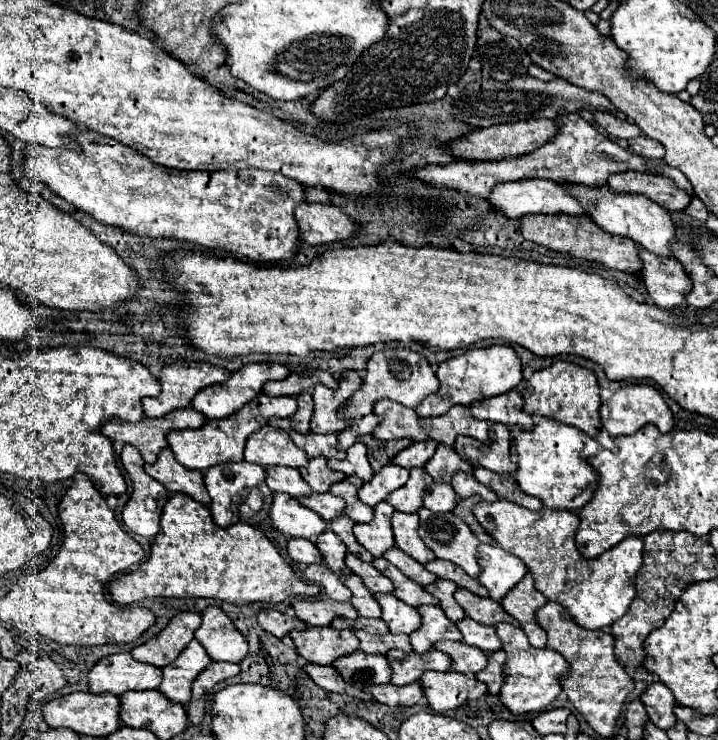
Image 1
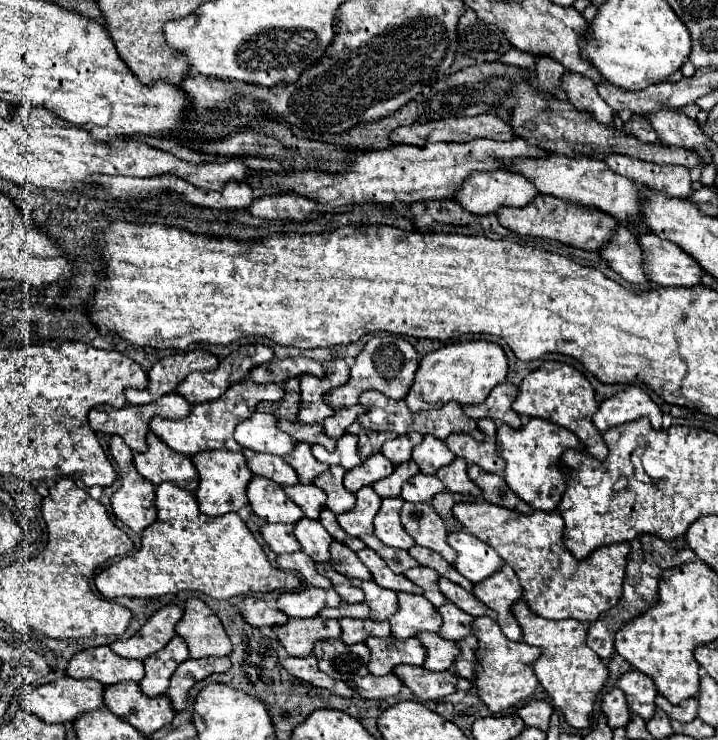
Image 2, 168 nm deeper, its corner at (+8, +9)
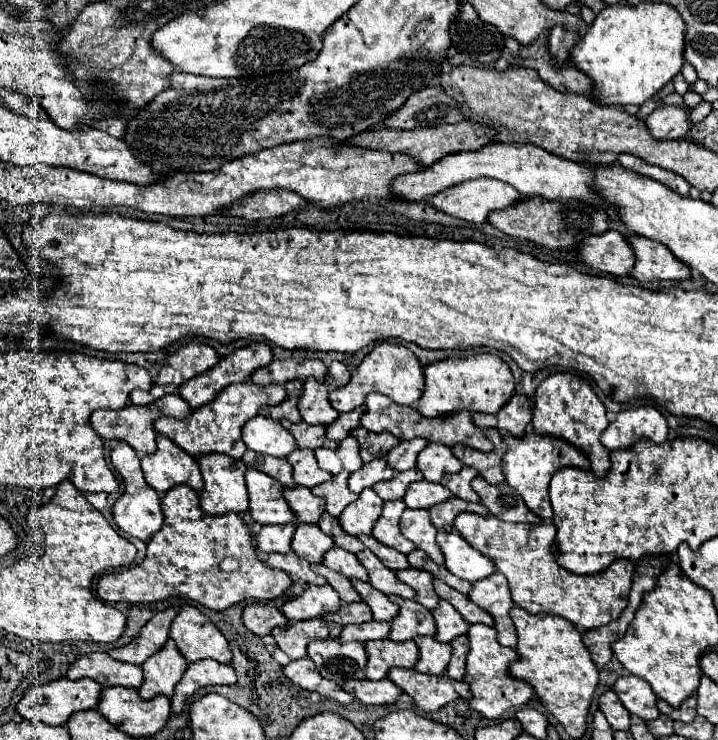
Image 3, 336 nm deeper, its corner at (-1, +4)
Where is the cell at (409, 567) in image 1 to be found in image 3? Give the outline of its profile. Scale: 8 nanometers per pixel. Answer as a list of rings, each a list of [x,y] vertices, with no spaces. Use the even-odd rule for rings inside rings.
[[[359,535],[359,539],[361,539],[361,543],[367,547],[367,549],[371,549],[389,569],[393,569],[393,571],[401,571],[403,567],[407,567],[407,555],[403,555],[403,553],[399,553],[399,551],[395,551],[395,549],[391,549],[391,547],[387,547],[387,545],[383,545],[383,543],[379,543],[375,537],[367,537],[367,535]]]

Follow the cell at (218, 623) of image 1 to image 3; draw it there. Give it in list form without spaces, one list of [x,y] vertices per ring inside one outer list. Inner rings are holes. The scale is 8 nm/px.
[[[185,605],[173,619],[171,639],[175,639],[189,663],[207,657],[219,663],[231,661],[231,649],[225,635],[193,605]]]

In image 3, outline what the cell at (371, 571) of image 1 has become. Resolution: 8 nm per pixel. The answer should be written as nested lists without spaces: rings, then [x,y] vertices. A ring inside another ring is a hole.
[[[333,547],[331,551],[327,551],[325,559],[323,559],[323,565],[327,565],[329,569],[345,575],[345,577],[355,577],[355,579],[361,579],[361,581],[369,581],[369,575],[367,575],[367,569],[359,563],[357,555],[345,551],[345,549],[339,549],[339,547]]]

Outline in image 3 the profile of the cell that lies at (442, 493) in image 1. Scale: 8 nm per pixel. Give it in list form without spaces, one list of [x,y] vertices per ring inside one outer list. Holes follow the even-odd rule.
[[[423,479],[423,481],[411,483],[403,501],[409,509],[429,509],[441,501],[447,501],[449,497],[451,497],[451,491],[447,491],[447,487],[443,487],[441,483],[431,483]]]

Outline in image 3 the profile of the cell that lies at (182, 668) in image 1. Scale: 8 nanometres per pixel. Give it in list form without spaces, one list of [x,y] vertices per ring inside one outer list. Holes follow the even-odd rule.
[[[169,639],[163,649],[155,655],[151,655],[143,665],[143,673],[145,673],[145,681],[139,687],[139,695],[143,699],[153,699],[157,695],[165,695],[171,697],[175,685],[179,683],[181,675],[187,669],[187,659],[179,653],[179,649],[175,647],[173,639]]]

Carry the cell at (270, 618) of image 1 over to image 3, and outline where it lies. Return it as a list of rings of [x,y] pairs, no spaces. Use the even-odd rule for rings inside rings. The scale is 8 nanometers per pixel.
[[[251,603],[243,609],[243,625],[255,635],[263,637],[269,635],[273,627],[287,629],[289,621],[277,607],[271,607],[267,603]]]

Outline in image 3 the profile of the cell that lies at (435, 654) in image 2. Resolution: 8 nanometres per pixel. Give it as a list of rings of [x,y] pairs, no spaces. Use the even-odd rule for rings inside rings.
[[[419,637],[415,639],[419,647],[419,661],[415,671],[429,675],[443,675],[447,669],[447,661],[451,661],[453,647],[439,643],[435,637]]]

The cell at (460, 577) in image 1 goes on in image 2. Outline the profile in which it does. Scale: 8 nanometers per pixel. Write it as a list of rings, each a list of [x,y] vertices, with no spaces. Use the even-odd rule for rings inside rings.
[[[416,544],[416,546],[412,546],[408,552],[410,552],[410,556],[412,556],[418,564],[422,564],[422,566],[428,566],[428,568],[436,570],[440,576],[444,576],[444,578],[448,578],[450,582],[454,582],[454,584],[462,586],[464,590],[472,592],[474,584],[472,584],[470,580],[466,580],[462,574],[458,574],[458,570],[454,570],[454,566],[452,566],[452,564],[448,564],[440,554],[432,552],[432,550],[426,550],[426,548],[418,546],[418,544]]]

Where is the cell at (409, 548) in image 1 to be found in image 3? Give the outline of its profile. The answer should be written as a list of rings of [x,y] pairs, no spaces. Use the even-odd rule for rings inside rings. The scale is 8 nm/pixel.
[[[391,501],[391,503],[385,503],[383,505],[383,515],[379,517],[379,523],[375,523],[375,531],[373,531],[373,537],[377,541],[381,541],[383,545],[391,547],[391,549],[397,549],[401,553],[411,553],[415,551],[415,545],[403,537],[403,533],[399,531],[399,519],[401,519],[401,513],[407,509],[407,505],[403,501]]]

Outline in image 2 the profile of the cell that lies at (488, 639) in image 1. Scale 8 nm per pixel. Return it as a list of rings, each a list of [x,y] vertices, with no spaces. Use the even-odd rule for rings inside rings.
[[[444,602],[438,608],[438,614],[442,616],[442,626],[438,630],[438,634],[446,640],[454,640],[458,642],[460,638],[472,634],[472,616],[462,612],[458,606],[454,606],[452,602]]]

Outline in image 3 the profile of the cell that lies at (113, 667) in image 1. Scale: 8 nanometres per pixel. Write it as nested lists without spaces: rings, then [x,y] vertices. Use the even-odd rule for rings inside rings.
[[[89,653],[77,659],[67,673],[67,679],[83,679],[89,677],[97,681],[101,687],[111,685],[123,685],[123,687],[135,687],[139,689],[143,683],[143,669],[137,665],[121,663],[109,657],[109,653]]]

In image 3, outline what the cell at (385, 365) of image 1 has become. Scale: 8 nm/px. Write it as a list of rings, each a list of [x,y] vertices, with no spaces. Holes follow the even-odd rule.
[[[385,341],[375,345],[375,349],[363,359],[363,363],[357,367],[357,371],[353,373],[351,381],[345,387],[339,387],[329,393],[329,401],[339,413],[347,413],[361,407],[371,391],[377,391],[387,395],[391,401],[399,405],[415,405],[417,399],[421,397],[423,387],[425,387],[425,375],[415,353],[405,345]]]

